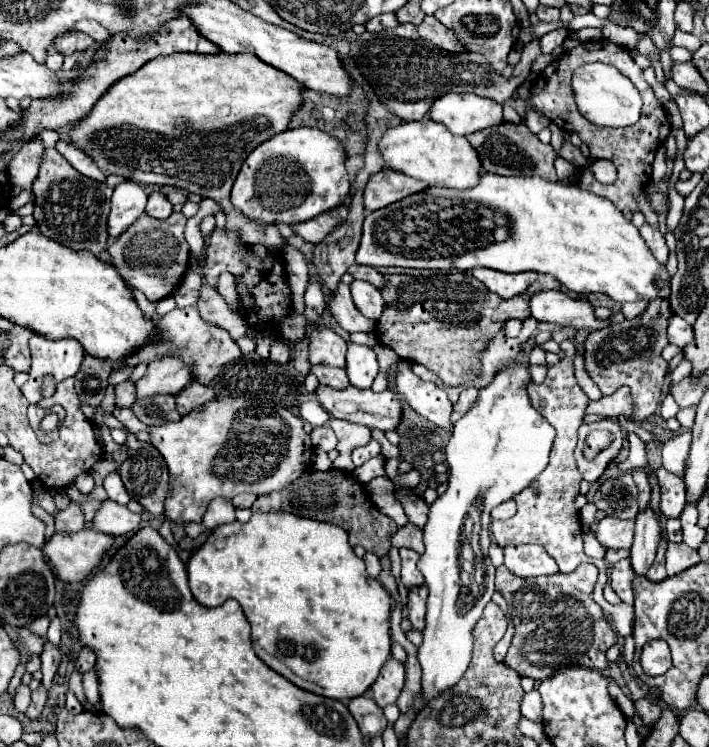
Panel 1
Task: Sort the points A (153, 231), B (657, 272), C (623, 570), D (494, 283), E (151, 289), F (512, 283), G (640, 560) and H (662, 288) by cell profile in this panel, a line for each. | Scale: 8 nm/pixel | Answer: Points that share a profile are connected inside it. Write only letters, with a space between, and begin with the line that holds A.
A E
B H
C
D F
G

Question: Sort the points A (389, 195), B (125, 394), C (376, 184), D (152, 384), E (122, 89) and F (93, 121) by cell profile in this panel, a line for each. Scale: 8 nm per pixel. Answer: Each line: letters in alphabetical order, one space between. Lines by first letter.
A C
B
D
E F

